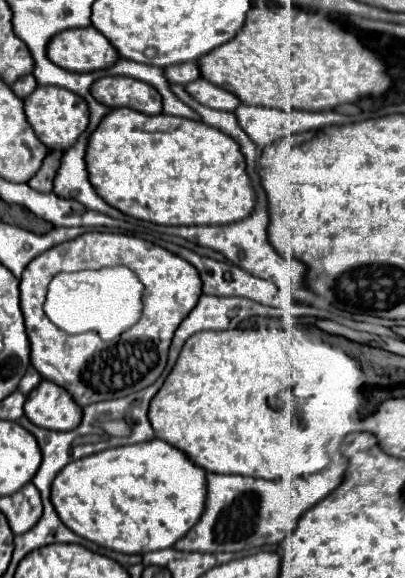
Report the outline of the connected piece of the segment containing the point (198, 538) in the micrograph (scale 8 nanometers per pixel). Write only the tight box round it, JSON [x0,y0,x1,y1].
[174,464,346,552]

